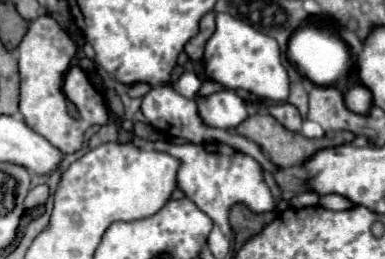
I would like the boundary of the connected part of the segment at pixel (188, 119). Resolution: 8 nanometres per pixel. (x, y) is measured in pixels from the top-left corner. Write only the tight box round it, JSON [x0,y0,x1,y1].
[142,85,266,161]

